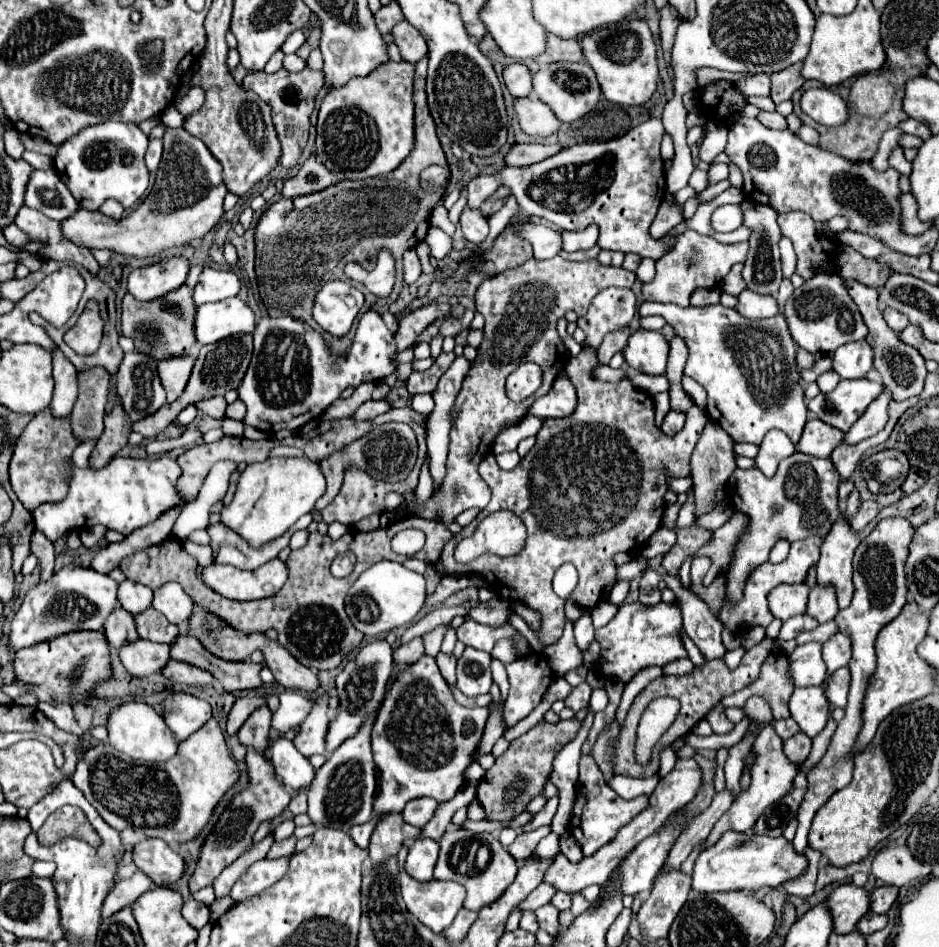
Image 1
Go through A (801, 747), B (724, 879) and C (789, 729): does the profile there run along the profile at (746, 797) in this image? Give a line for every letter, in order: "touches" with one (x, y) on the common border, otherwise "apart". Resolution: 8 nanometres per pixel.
A: touches (788, 756)
B: touches (727, 831)
C: touches (776, 733)

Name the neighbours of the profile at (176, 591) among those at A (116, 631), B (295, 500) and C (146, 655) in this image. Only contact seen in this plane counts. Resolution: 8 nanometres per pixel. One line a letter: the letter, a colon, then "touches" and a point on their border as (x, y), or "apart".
A: apart
B: apart
C: apart

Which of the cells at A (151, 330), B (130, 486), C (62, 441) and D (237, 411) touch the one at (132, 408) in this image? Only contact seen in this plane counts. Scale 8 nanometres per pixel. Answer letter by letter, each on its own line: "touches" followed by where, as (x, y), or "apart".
A: touches (147, 354)
B: apart
C: apart
D: apart

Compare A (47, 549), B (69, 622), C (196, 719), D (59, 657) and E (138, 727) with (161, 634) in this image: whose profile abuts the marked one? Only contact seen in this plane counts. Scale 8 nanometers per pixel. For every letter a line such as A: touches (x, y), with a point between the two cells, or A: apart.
A: apart
B: apart
C: apart
D: apart
E: apart

